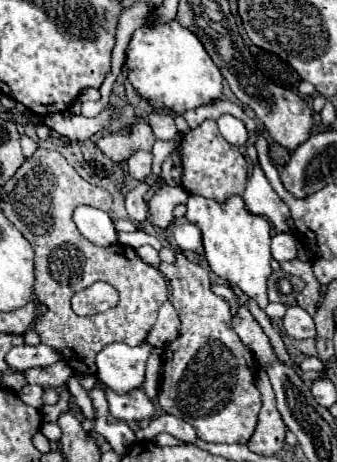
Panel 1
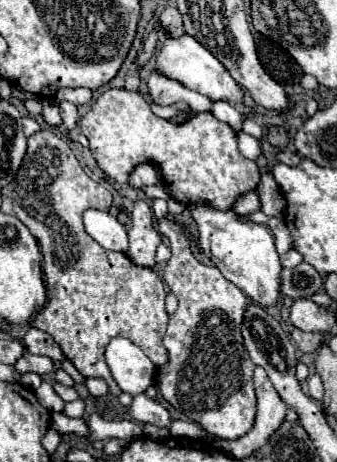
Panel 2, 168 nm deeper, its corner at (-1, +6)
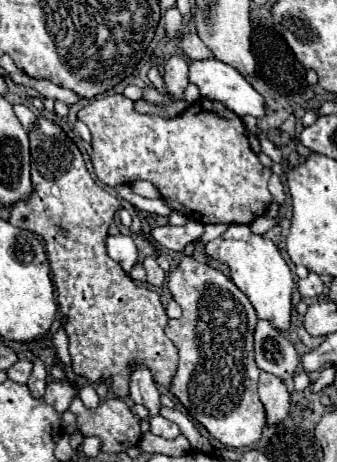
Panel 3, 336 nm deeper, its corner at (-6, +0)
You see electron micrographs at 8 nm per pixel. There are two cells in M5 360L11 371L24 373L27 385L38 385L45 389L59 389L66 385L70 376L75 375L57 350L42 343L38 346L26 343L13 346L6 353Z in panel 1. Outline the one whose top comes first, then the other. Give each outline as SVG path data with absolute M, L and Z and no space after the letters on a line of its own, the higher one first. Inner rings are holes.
M23 343L19 346L13 346L6 353L5 360L11 371L24 373L30 368L44 368L63 359L57 350L49 348L46 344L29 346Z
M64 359L51 366L34 367L24 372L27 385L38 385L45 389L59 389L59 387L65 386L68 378L73 375L75 375L74 371L64 362Z

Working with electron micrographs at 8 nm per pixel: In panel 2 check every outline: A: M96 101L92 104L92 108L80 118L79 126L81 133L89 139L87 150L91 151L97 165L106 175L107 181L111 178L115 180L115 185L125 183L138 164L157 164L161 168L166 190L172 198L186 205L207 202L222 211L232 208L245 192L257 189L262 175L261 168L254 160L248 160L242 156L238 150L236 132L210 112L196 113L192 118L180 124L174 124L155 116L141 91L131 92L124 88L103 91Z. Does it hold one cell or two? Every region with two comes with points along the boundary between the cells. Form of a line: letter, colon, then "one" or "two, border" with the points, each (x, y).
A: one

